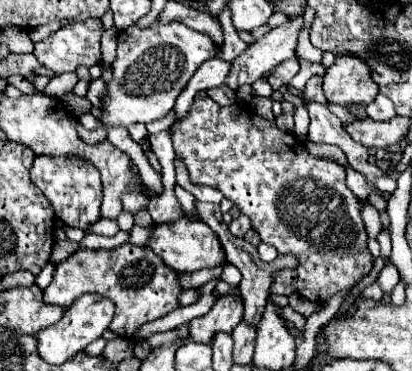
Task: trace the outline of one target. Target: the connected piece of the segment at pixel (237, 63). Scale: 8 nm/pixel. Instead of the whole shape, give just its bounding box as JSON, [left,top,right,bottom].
[225,16,303,90]

